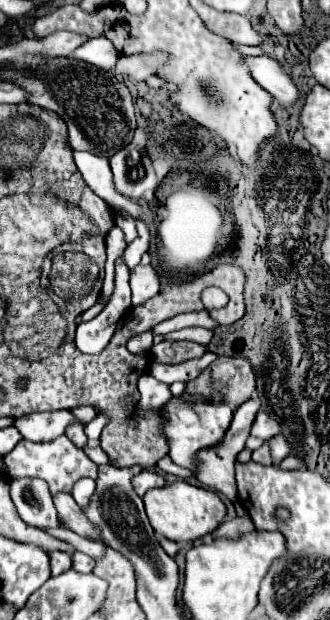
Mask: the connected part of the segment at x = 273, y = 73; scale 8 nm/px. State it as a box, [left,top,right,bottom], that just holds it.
[247,55,299,109]

